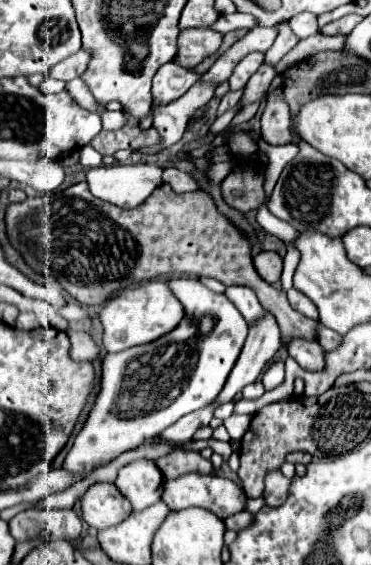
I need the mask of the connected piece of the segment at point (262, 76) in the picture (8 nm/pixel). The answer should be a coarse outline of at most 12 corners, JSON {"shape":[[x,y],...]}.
{"shape":[[263,63],[245,87],[243,105],[265,99],[275,73]]}

